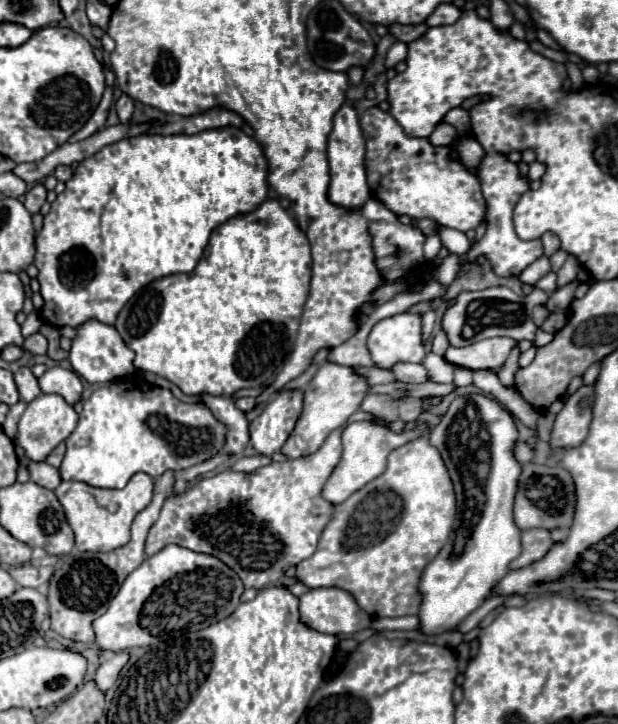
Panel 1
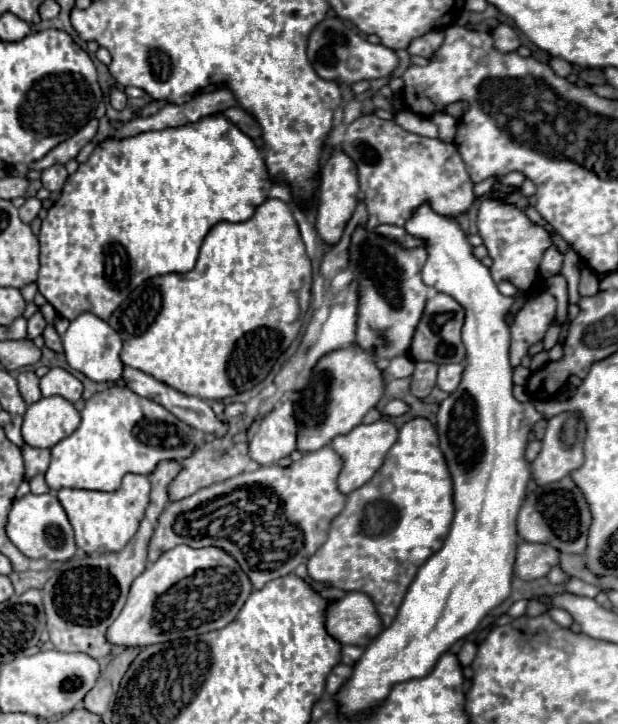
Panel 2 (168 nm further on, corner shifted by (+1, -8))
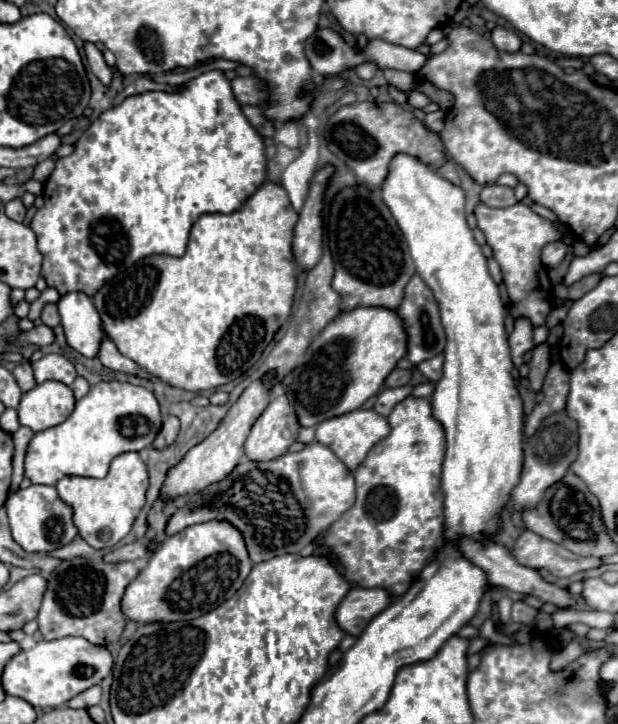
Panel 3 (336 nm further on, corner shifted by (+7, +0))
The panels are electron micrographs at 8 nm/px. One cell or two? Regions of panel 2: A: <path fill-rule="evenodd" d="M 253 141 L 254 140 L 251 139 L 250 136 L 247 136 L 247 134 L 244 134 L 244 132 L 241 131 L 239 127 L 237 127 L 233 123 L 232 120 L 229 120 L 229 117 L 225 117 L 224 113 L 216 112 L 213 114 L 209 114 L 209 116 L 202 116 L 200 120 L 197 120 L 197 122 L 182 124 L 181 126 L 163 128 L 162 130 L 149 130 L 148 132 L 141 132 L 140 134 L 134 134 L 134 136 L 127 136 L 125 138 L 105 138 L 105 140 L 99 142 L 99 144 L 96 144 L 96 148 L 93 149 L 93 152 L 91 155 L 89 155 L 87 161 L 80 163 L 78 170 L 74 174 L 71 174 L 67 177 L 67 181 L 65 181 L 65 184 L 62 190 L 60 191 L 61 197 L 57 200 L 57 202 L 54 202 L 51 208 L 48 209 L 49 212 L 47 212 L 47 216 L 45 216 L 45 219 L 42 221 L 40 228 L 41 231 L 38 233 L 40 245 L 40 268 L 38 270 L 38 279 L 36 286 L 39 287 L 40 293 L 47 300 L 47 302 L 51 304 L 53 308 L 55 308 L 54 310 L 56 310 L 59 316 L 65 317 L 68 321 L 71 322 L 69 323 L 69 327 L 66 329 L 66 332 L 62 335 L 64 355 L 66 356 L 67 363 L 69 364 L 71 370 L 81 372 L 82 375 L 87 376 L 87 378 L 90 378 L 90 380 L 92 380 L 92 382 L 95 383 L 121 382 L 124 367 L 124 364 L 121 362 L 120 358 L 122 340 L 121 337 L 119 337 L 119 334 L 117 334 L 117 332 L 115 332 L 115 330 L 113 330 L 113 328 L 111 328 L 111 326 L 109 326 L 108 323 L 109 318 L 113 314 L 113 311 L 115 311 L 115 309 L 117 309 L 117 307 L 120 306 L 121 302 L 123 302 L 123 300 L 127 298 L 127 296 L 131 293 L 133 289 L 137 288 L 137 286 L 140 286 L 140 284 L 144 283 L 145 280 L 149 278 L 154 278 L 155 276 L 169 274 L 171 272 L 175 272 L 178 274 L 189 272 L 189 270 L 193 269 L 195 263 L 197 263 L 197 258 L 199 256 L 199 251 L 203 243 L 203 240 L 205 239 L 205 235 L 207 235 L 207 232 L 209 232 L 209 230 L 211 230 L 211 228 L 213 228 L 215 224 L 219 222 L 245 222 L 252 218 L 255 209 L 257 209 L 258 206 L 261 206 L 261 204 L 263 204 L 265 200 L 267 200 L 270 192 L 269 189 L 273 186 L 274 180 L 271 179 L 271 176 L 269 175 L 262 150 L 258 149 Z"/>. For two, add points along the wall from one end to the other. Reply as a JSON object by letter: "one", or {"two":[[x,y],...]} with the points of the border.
{"A":{"two":[[69,320],[83,311],[90,311],[107,321]]}}

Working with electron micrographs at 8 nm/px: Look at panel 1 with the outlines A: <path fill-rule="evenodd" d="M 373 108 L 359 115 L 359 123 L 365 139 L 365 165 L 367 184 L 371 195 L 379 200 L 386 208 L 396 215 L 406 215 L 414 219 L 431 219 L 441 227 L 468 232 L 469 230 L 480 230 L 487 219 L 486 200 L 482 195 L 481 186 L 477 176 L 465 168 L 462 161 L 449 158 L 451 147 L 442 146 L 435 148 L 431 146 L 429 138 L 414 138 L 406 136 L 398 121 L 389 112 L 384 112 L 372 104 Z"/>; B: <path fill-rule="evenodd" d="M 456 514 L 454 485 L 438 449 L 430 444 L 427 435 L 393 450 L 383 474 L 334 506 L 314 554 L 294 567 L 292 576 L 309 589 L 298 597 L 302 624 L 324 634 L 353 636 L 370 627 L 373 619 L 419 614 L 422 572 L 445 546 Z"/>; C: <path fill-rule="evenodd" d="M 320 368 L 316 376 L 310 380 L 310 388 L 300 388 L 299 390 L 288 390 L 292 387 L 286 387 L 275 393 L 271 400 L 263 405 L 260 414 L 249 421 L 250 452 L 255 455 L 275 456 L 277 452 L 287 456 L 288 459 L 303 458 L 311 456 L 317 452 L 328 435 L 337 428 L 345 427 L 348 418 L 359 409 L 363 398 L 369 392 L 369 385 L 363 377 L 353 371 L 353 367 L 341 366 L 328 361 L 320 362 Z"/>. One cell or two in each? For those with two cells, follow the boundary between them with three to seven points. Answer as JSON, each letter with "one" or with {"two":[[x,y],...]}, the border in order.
{"A":"one","B":{"two":[[309,589],[320,586],[339,587],[345,590],[373,618]]},"C":{"two":[[304,388],[302,391],[302,409],[279,451]]}}

